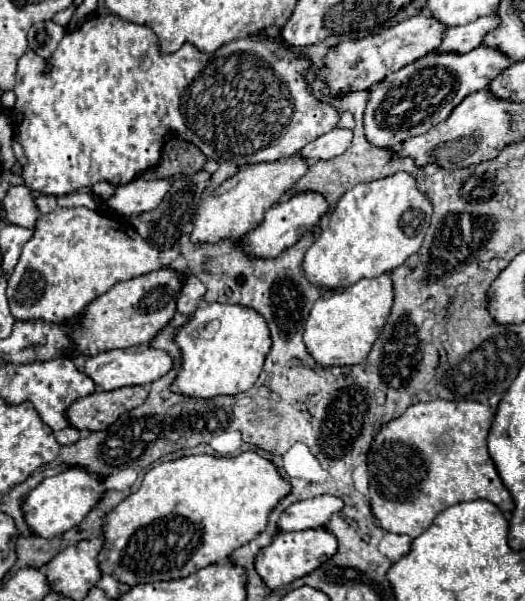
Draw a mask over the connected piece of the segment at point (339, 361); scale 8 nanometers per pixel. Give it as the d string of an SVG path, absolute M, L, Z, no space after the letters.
M382 273L374 279L360 279L358 283L346 289L324 291L320 299L314 303L304 329L304 343L310 355L322 367L362 363L368 357L372 343L378 339L390 315L392 299L394 287L390 273Z

